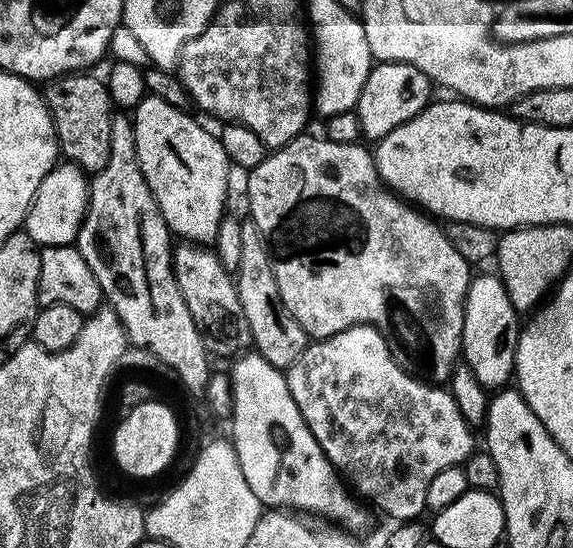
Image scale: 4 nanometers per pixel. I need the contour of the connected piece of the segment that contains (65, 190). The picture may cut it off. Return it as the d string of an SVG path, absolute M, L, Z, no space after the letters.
M64 161L52 168L42 185L38 185L38 193L34 193L34 201L22 224L23 230L37 245L67 247L75 244L88 208L89 182L89 176L74 163Z

